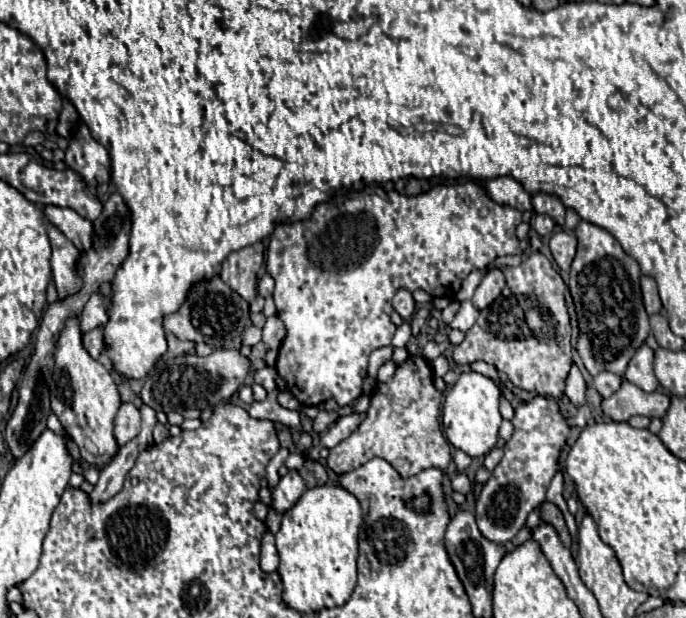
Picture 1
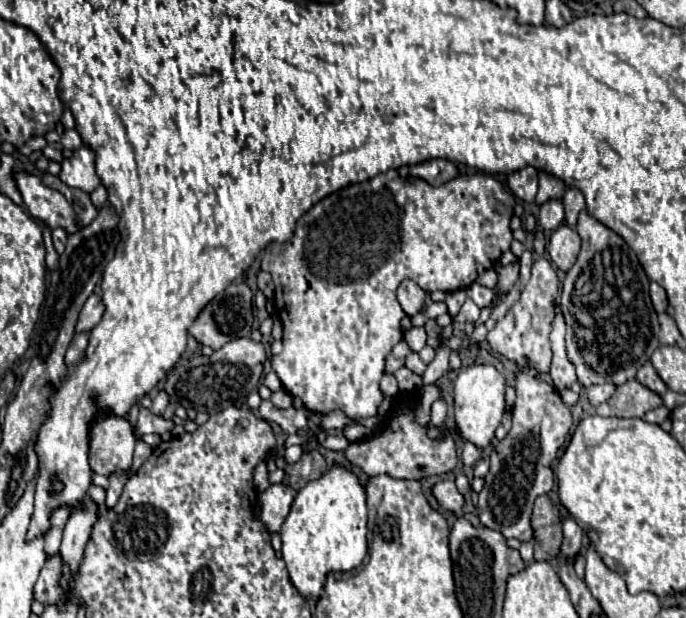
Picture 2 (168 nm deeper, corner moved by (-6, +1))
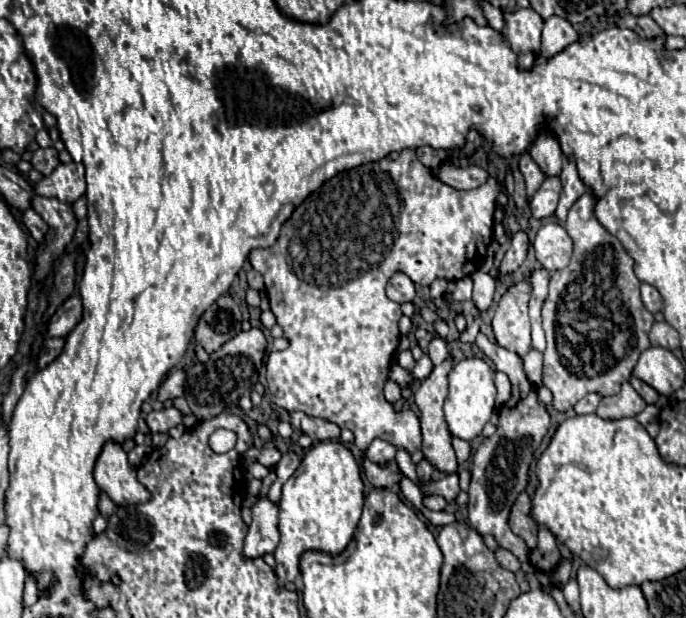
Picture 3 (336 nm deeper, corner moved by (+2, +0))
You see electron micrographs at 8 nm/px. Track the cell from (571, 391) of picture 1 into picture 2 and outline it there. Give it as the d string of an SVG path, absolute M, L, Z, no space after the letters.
M554 306L554 320L552 320L552 332L550 332L550 346L552 346L552 368L550 368L550 378L558 390L568 388L570 384L576 382L574 366L566 358L566 348L564 348L564 318L560 314L560 306Z

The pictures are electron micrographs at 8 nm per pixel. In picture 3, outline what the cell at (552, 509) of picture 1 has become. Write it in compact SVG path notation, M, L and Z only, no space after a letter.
M522 493L510 515L510 527L516 535L520 535L530 549L536 549L538 545L538 523L532 519L532 501L526 493Z

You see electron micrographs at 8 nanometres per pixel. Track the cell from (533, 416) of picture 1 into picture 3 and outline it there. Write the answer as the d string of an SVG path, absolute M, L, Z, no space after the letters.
M478 333L476 345L494 361L498 371L508 375L508 379L512 383L512 399L508 403L504 403L504 407L500 409L500 421L498 421L496 433L492 437L488 437L474 453L472 483L468 489L468 495L470 495L468 519L470 519L470 525L480 535L494 535L494 539L500 543L500 547L512 551L518 557L522 571L532 573L534 567L528 561L528 547L518 535L514 535L514 531L508 525L508 517L510 517L510 509L512 509L516 497L526 489L526 485L530 481L530 467L534 463L534 455L540 449L540 443L546 437L552 421L550 421L550 413L548 413L546 405L542 405L538 401L534 383L526 377L522 359L516 353L506 351L504 347L500 347L496 343L490 343L486 339L486 335L482 335L482 333Z

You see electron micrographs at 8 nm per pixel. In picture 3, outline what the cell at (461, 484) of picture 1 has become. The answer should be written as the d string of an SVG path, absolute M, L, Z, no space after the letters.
M452 473L452 475L444 475L440 477L438 481L432 481L430 485L424 485L422 491L426 493L438 493L442 495L448 503L456 499L456 495L460 493L460 485L458 485L458 475Z

